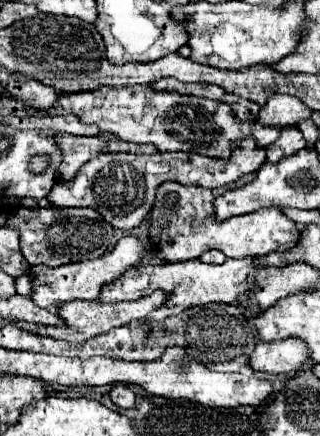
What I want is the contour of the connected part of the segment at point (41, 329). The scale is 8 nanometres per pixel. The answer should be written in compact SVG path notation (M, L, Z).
M154 291L150 297L140 297L136 301L122 301L122 303L102 303L98 299L96 301L68 301L58 309L58 315L64 319L62 327L44 327L44 325L32 325L32 323L22 323L22 321L16 321L16 325L26 329L26 331L44 335L44 337L64 339L64 341L70 341L70 343L82 343L82 341L88 341L88 339L92 339L96 335L108 333L114 327L128 325L130 321L148 319L148 315L154 309L162 307L164 303L166 303L166 295L162 291Z

